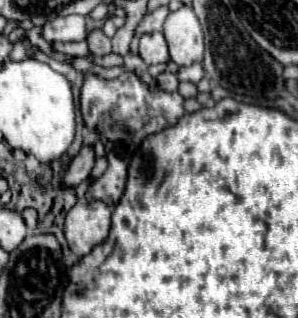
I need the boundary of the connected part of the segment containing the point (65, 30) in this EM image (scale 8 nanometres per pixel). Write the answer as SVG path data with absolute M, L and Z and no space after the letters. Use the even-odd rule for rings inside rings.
M58 16L44 24L44 38L48 42L78 42L86 38L84 16Z

